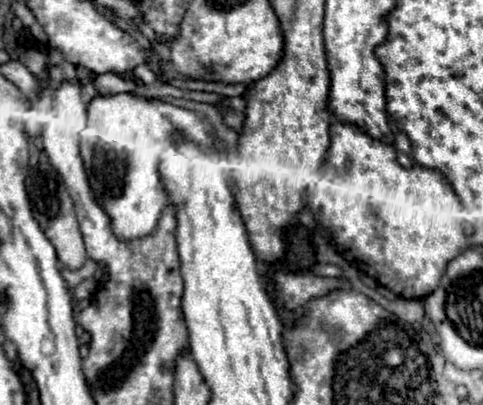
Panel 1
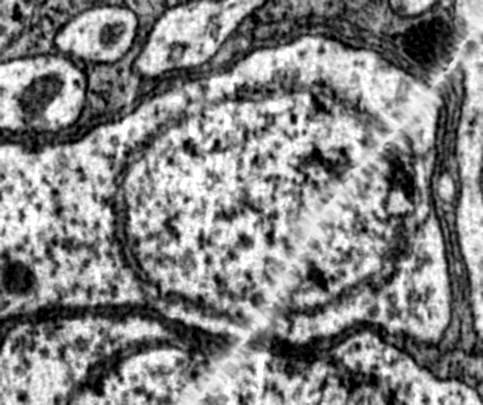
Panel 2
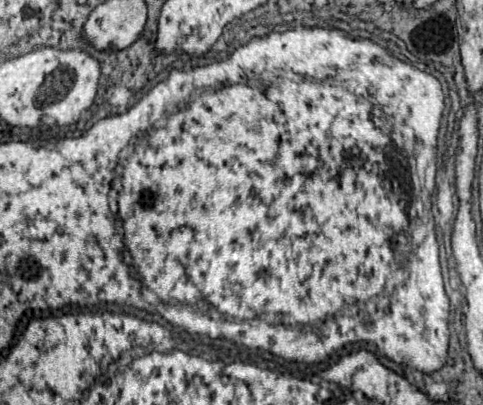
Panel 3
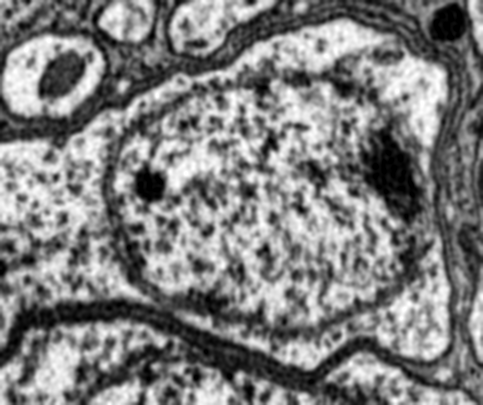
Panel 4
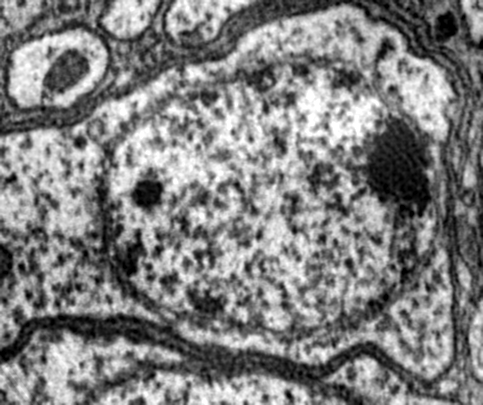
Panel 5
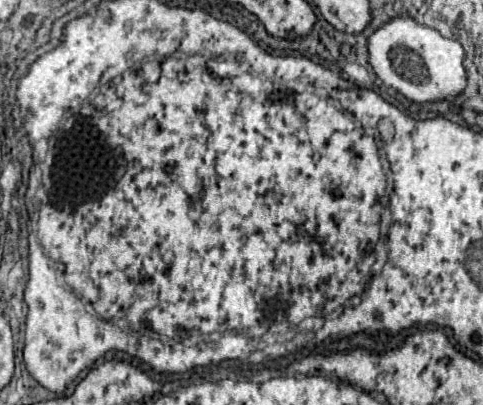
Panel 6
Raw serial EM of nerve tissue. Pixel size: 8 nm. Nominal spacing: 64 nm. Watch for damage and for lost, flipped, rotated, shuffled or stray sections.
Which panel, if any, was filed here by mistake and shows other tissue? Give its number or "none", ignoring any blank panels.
1

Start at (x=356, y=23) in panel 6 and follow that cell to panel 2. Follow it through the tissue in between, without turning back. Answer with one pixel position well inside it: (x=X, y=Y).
(x=101, y=35)

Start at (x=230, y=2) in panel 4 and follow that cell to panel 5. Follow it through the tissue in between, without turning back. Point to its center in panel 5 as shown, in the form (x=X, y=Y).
(x=196, y=18)

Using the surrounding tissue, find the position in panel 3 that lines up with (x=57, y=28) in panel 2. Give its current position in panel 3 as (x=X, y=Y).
(x=66, y=25)

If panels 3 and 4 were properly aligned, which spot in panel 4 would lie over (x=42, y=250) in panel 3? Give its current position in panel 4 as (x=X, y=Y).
(x=40, y=240)

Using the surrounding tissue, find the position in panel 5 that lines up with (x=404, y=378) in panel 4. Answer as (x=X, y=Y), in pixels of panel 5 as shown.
(x=405, y=383)

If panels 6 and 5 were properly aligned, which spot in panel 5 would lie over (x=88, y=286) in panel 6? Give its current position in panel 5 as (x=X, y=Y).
(x=394, y=286)

